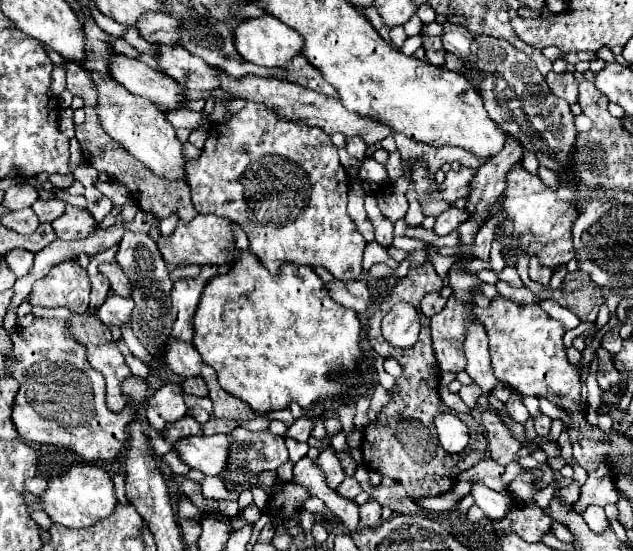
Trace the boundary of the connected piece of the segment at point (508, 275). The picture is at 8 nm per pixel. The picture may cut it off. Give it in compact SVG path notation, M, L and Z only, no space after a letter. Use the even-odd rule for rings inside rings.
M506 266L502 272L498 272L496 274L500 280L504 280L504 282L508 282L510 286L514 286L514 288L520 288L522 286L522 280L520 280L520 276L518 276L518 272L516 272L516 268L510 268L510 266Z

